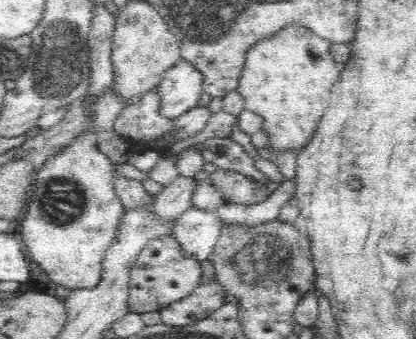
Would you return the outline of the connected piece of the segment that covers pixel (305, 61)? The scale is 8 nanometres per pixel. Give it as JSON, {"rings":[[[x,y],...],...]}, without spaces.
{"rings":[[[288,25],[274,37],[258,42],[246,53],[237,91],[243,96],[245,109],[263,117],[262,130],[268,135],[267,149],[294,149],[298,154],[311,141],[323,113],[331,105],[332,87],[340,76],[337,61],[331,56],[332,43],[332,39],[318,37],[304,25]]]}

